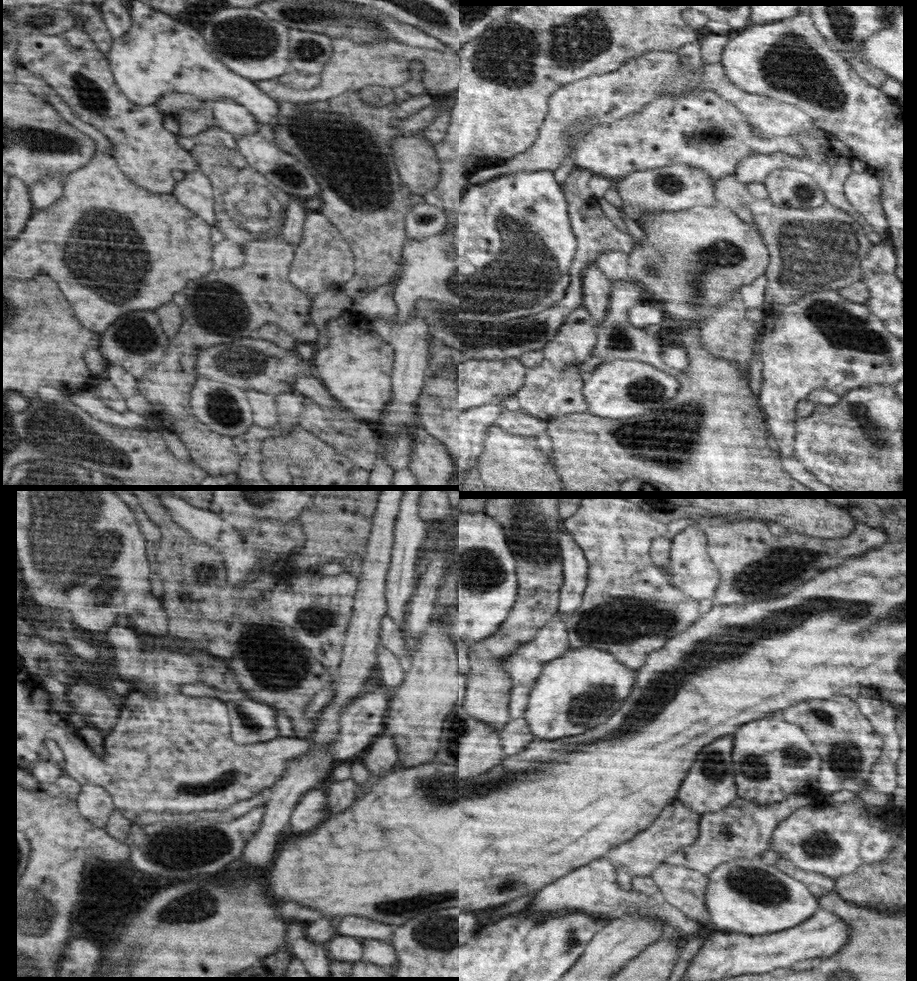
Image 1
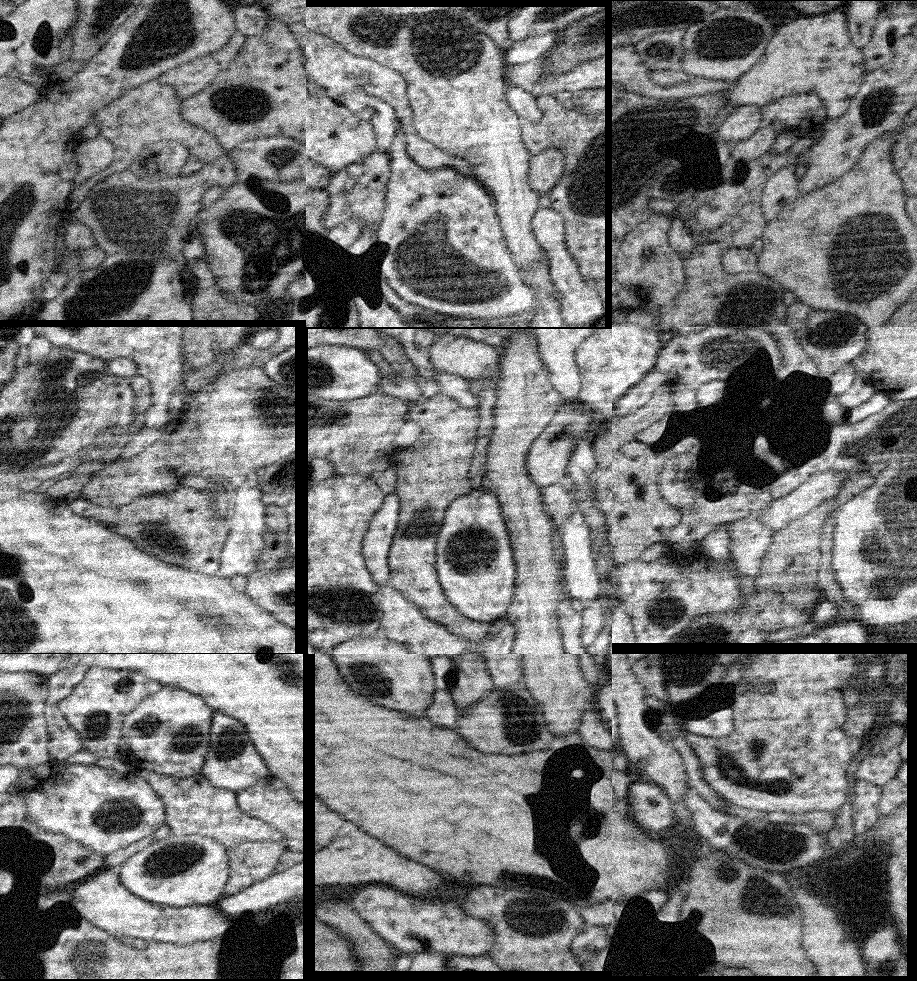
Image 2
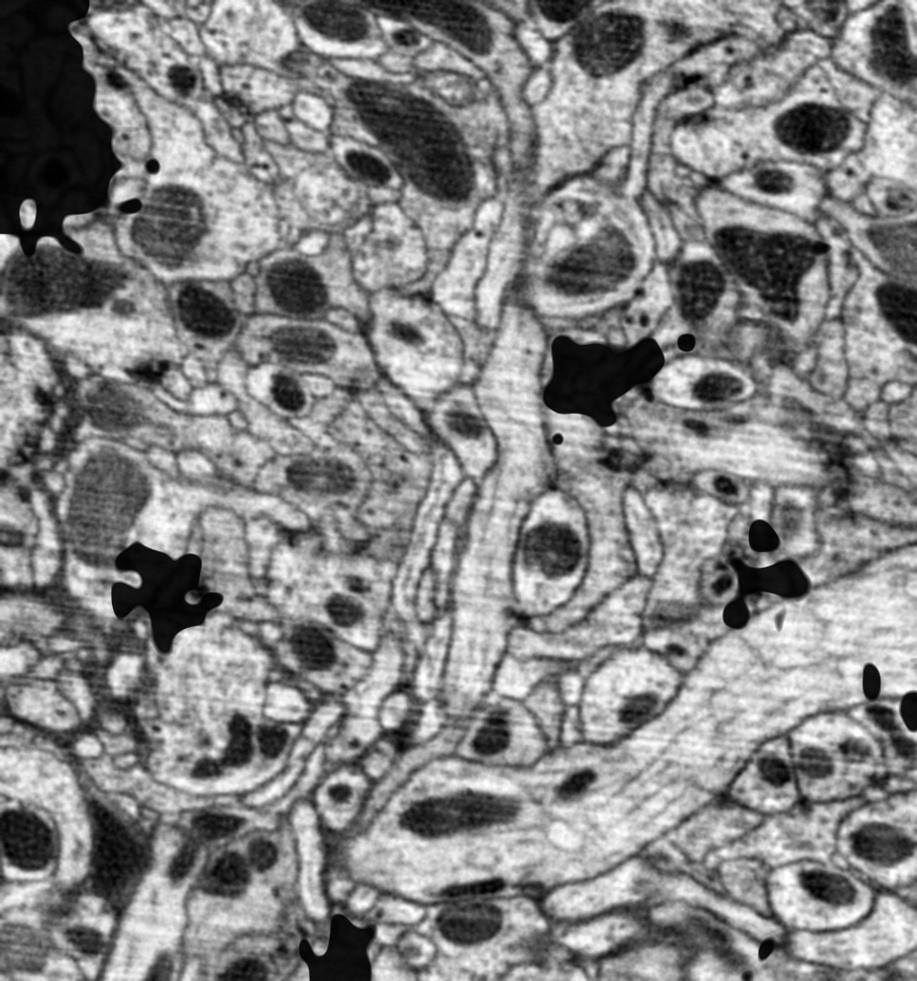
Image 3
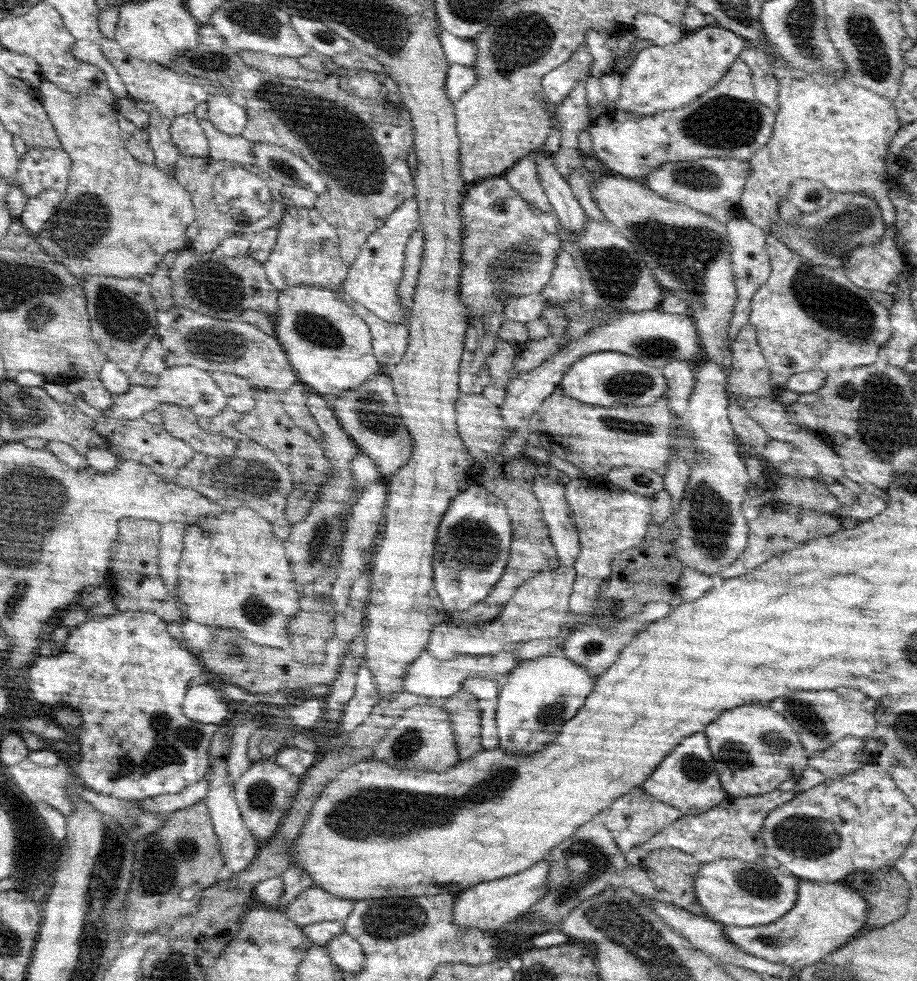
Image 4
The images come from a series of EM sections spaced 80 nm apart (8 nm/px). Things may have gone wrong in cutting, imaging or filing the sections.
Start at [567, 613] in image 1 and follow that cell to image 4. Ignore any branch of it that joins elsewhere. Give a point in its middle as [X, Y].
[552, 496]

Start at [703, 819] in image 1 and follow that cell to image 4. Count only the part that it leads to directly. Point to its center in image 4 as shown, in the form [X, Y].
[734, 829]

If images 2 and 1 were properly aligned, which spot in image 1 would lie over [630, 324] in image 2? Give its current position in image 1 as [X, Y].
[339, 325]

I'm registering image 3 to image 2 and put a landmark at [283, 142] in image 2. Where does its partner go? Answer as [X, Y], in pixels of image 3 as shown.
[764, 164]

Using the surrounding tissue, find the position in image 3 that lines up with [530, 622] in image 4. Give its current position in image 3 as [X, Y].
[611, 625]

